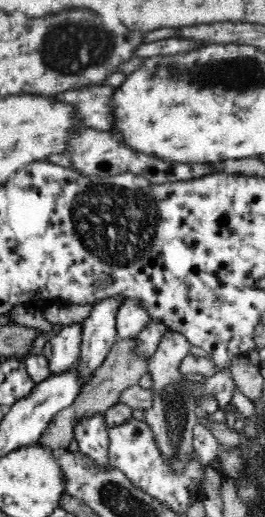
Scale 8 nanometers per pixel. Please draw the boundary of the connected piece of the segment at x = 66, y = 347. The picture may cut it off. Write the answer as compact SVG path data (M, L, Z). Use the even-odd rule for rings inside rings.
M79 323L75 325L63 325L61 331L49 339L47 347L43 349L43 357L49 363L51 373L67 371L71 365L75 365L81 357L81 343L83 343L83 327Z

